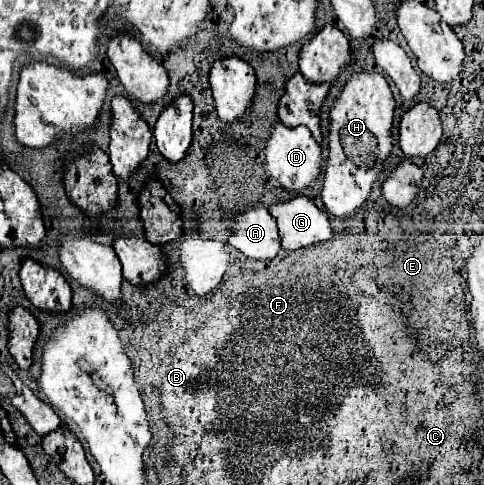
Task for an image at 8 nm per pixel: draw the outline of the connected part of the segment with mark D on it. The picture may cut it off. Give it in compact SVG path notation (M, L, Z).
M278 123L272 129L272 137L266 143L266 165L274 179L282 183L284 189L292 193L310 193L316 179L322 173L322 147L314 141L310 129L306 127L294 127L288 129L282 123Z

